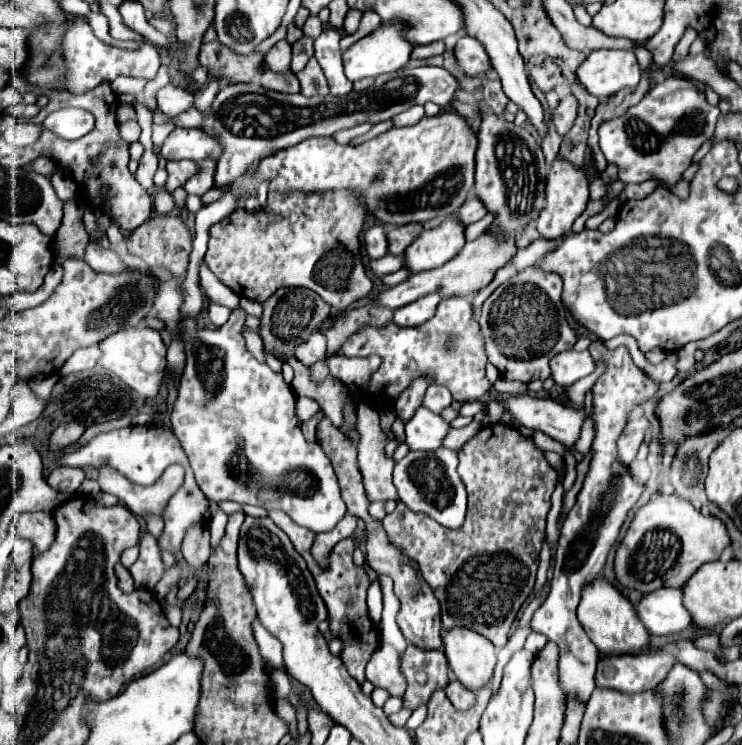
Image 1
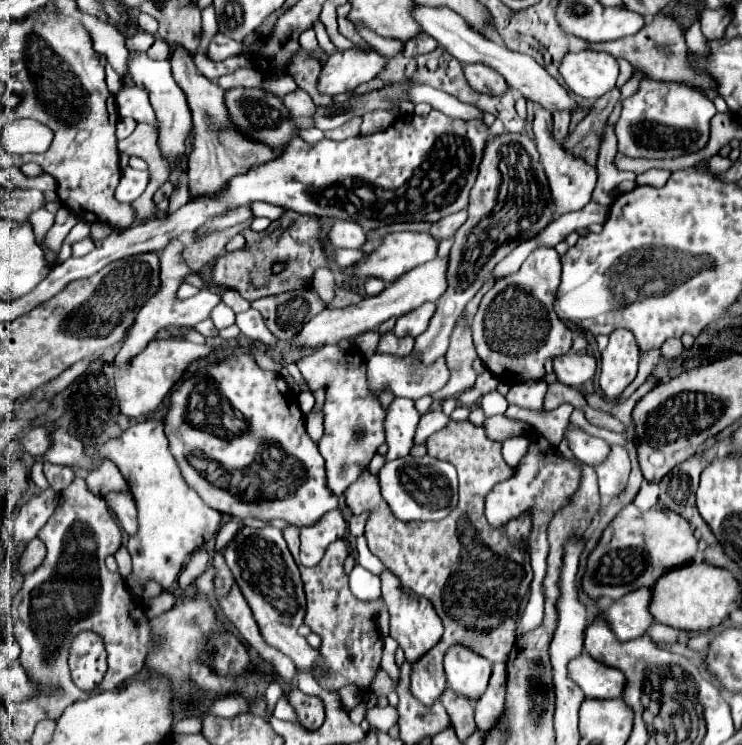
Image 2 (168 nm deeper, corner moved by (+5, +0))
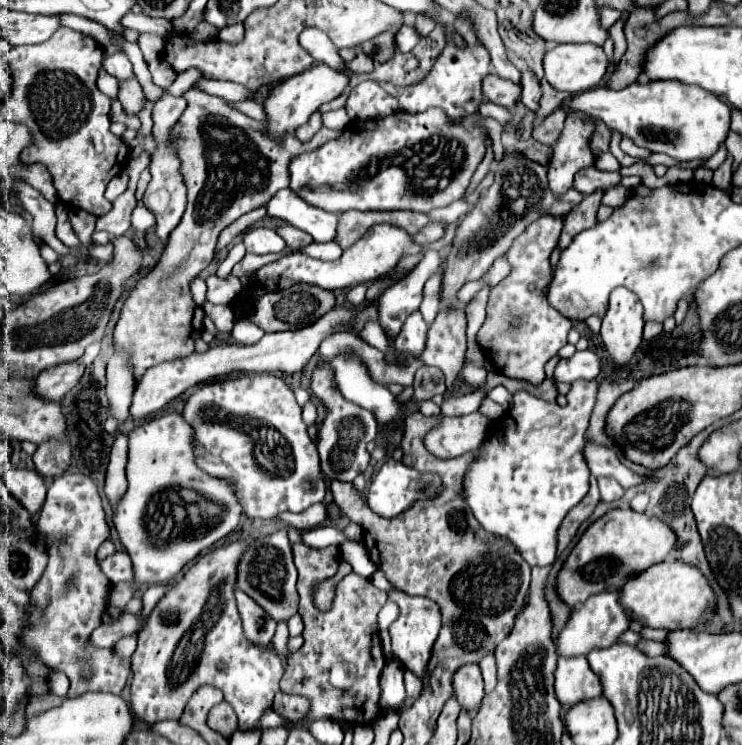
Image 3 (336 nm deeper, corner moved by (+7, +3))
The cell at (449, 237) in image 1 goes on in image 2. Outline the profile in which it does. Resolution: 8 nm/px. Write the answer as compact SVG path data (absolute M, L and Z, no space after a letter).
M391 233L379 249L357 263L351 271L361 277L381 277L385 283L437 257L439 239L431 233Z

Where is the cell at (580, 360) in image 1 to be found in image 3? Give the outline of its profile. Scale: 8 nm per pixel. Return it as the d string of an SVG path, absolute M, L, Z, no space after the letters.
M575 352L569 360L561 360L557 370L555 370L555 378L559 382L575 382L579 378L583 380L593 380L599 374L599 358L591 352Z

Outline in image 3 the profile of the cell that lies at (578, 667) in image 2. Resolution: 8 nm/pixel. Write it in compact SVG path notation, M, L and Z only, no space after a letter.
M559 658L553 688L557 700L569 706L601 696L599 678L589 668L587 658Z

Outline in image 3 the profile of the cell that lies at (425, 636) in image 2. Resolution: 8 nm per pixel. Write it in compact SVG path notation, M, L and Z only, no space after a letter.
M401 590L391 592L389 600L393 600L401 608L399 618L389 626L391 640L393 640L393 656L403 664L403 668L411 670L419 678L425 678L425 674L427 674L427 662L431 658L431 648L433 648L433 644L437 640L437 634L441 630L441 612L439 612L439 606L435 602L431 602L429 598L407 596Z

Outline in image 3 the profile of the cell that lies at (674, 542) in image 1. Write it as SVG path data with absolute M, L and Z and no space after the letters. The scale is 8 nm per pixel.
M617 508L595 520L581 536L577 546L567 556L563 568L557 574L557 594L569 604L581 604L589 596L619 590L629 578L647 570L649 566L663 560L673 550L675 534L663 526L657 518L647 518L645 514L633 512L631 508Z

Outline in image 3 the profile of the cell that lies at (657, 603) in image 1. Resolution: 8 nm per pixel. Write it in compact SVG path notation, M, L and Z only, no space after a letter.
M603 592L591 596L587 602L575 606L571 616L567 618L559 638L555 640L557 656L563 658L577 658L587 656L593 648L609 648L617 642L617 636L629 628L629 618L625 610L619 606L619 592Z

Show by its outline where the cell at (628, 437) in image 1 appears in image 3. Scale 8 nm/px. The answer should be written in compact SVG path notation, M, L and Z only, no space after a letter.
M599 478L599 490L601 490L601 500L603 502L613 502L613 500L619 500L625 490L621 488L619 482L611 480L611 478Z

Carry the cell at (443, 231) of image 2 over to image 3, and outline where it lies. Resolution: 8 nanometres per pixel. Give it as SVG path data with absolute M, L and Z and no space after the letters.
M429 222L423 230L419 230L413 236L413 242L419 244L419 246L427 246L427 244L439 240L443 236L443 232L445 232L445 224L433 224L433 222Z

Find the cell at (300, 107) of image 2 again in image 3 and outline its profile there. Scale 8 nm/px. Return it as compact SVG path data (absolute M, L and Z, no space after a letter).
M315 112L315 114L311 116L311 122L307 122L307 126L303 126L303 130L297 130L295 136L297 136L301 142L309 142L309 140L317 134L319 128L321 128L321 112Z

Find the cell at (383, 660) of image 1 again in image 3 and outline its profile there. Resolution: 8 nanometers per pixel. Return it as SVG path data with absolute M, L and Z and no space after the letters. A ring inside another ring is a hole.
M404 670L404 686L406 692L409 694L407 704L411 704L419 696L422 689L422 680L417 678L415 674L411 674L409 670ZM415 698L415 699L414 699Z

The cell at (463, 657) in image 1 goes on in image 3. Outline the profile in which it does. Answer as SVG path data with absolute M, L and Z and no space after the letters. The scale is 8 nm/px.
M467 664L457 670L453 676L453 690L461 708L469 714L475 714L481 708L481 700L485 696L479 664Z

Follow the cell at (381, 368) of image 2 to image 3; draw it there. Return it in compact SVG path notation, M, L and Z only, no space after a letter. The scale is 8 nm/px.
M465 308L439 310L435 322L427 334L427 346L423 350L423 360L427 366L437 366L443 370L449 382L455 382L467 352L467 314Z

